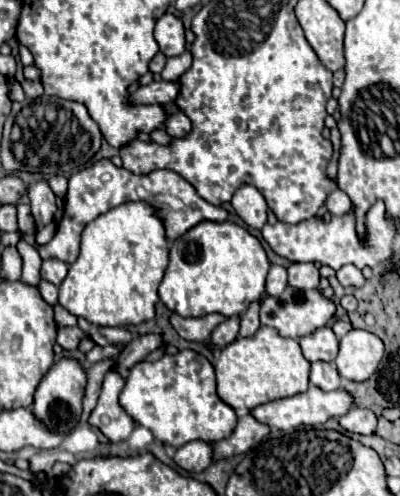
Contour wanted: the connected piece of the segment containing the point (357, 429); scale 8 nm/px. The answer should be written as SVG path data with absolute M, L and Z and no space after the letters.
M349 408L349 412L339 416L337 420L347 432L353 432L353 434L373 434L377 426L375 414L363 408Z

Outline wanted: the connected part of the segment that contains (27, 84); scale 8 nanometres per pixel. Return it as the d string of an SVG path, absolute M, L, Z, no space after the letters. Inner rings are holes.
M25 80L23 90L25 90L27 98L37 98L37 96L43 94L43 86L41 86L39 80Z

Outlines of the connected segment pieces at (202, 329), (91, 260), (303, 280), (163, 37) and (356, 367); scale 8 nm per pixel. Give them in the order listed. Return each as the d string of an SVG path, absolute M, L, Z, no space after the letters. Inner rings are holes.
M171 314L171 324L177 330L177 334L191 342L205 342L215 326L225 322L227 318L221 314L209 314L203 318L181 318L177 314Z
M127 202L93 220L81 236L81 254L59 286L59 304L95 326L137 326L155 316L157 288L169 262L165 228L149 204Z
M291 264L289 266L289 284L297 290L315 290L319 286L319 270L313 264Z
M163 14L155 24L155 40L159 50L171 58L185 52L185 28L173 14Z
M349 330L341 338L335 366L339 374L353 382L369 380L383 358L381 340L367 330Z

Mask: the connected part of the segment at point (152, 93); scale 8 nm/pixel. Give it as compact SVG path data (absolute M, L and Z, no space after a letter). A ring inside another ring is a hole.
M155 80L147 86L139 86L135 92L127 96L129 104L169 104L177 98L179 84L177 82L165 82Z

